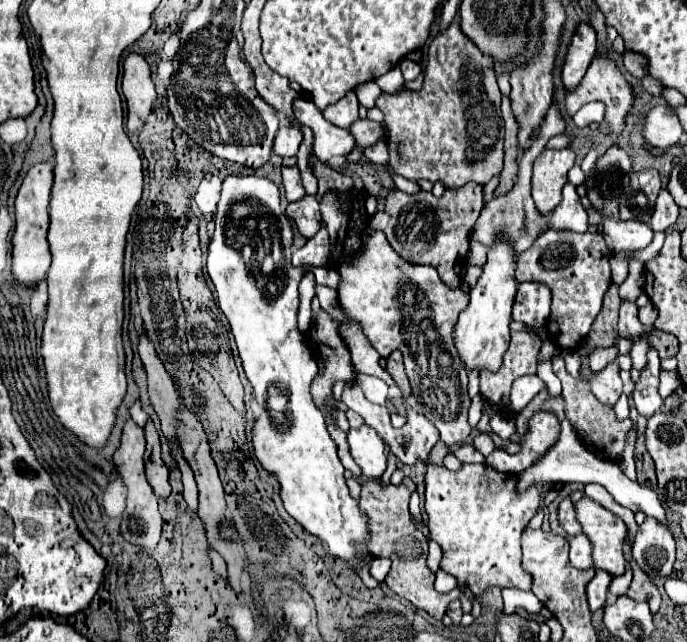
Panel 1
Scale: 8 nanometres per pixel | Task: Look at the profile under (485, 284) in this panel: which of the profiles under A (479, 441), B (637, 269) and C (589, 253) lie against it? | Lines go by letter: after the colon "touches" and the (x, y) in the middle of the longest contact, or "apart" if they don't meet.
A: apart
B: apart
C: touches (514, 270)

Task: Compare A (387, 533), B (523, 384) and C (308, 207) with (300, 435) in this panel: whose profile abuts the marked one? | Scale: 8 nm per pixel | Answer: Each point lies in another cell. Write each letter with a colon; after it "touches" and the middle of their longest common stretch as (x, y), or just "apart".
A: touches (366, 526)
B: apart
C: touches (288, 217)

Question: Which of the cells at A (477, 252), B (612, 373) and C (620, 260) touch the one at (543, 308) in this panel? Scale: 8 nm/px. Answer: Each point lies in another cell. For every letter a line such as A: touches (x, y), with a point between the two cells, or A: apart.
A: apart
B: apart
C: apart

